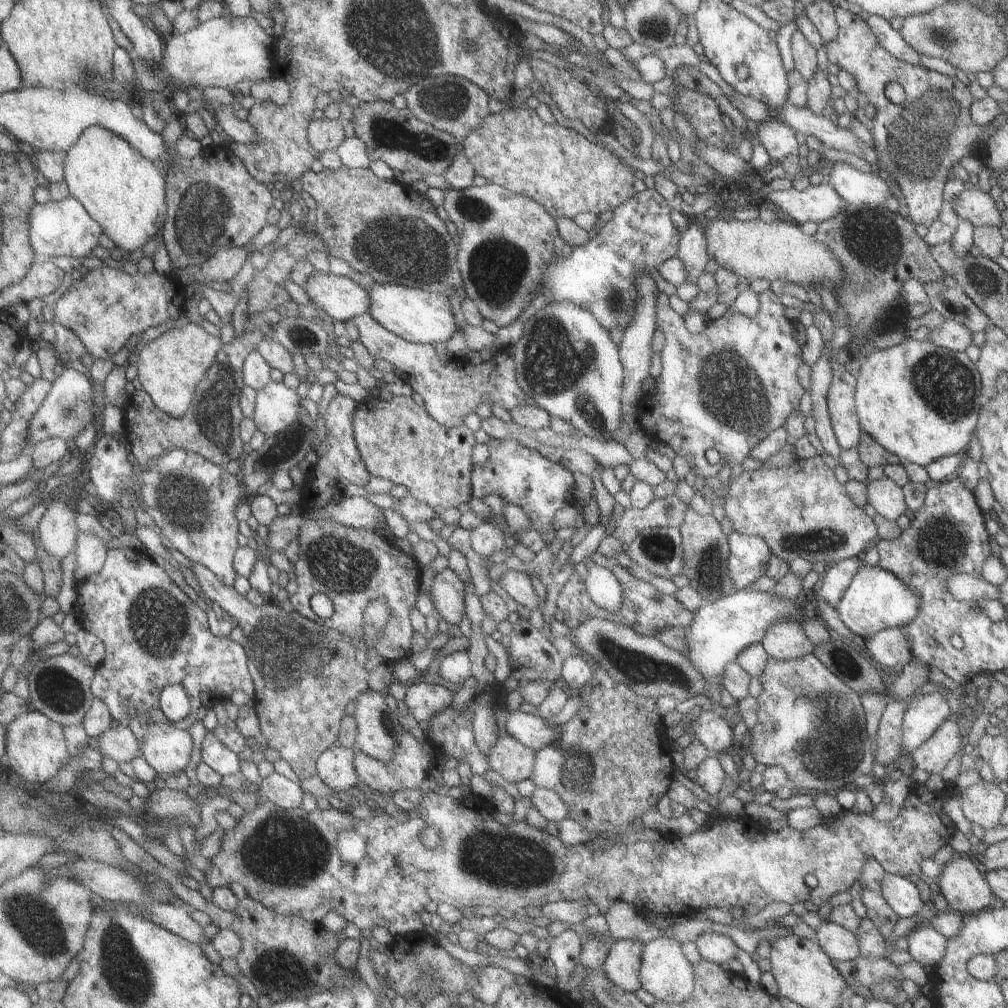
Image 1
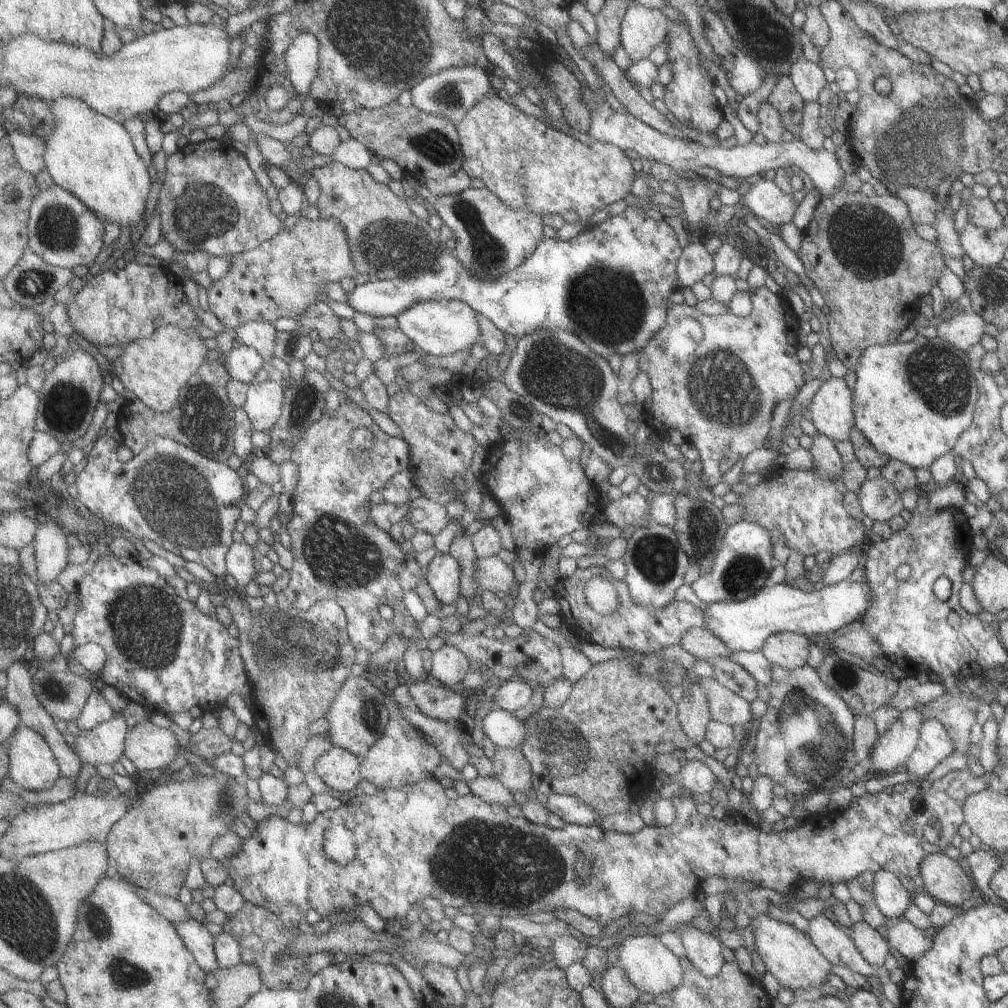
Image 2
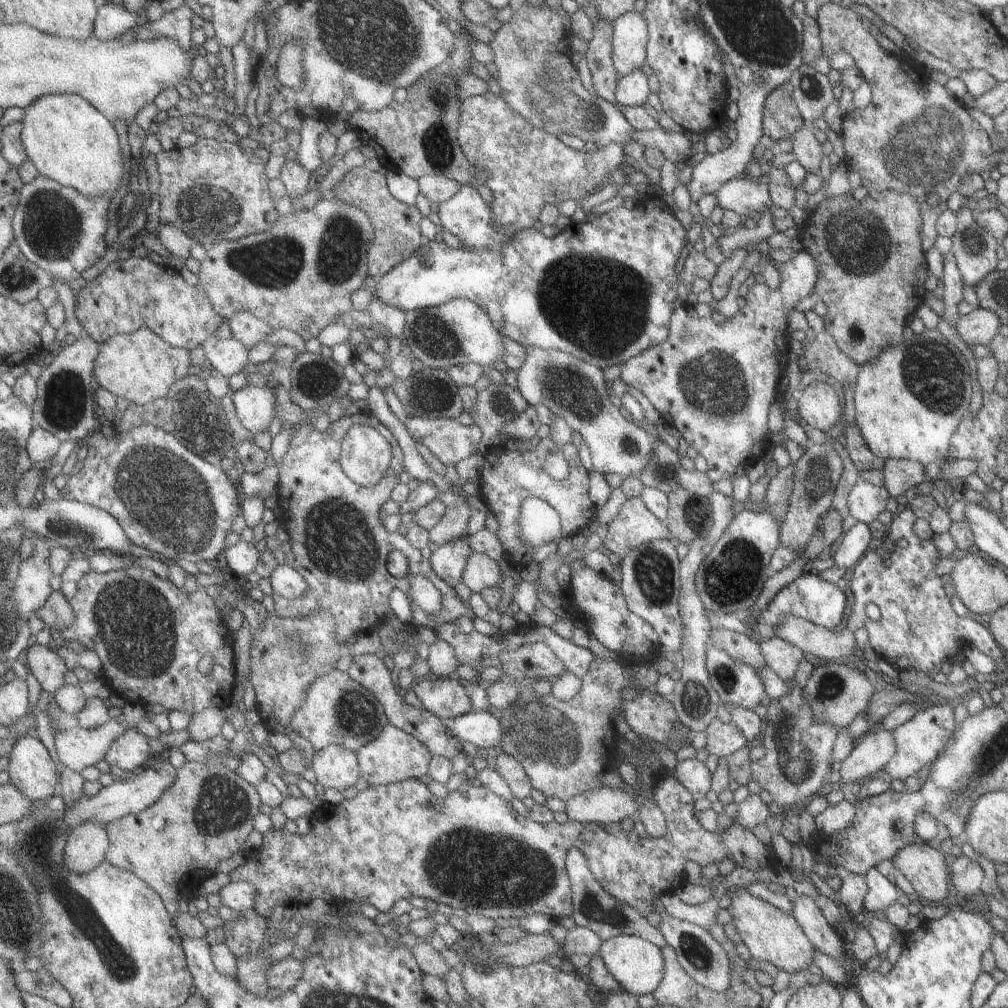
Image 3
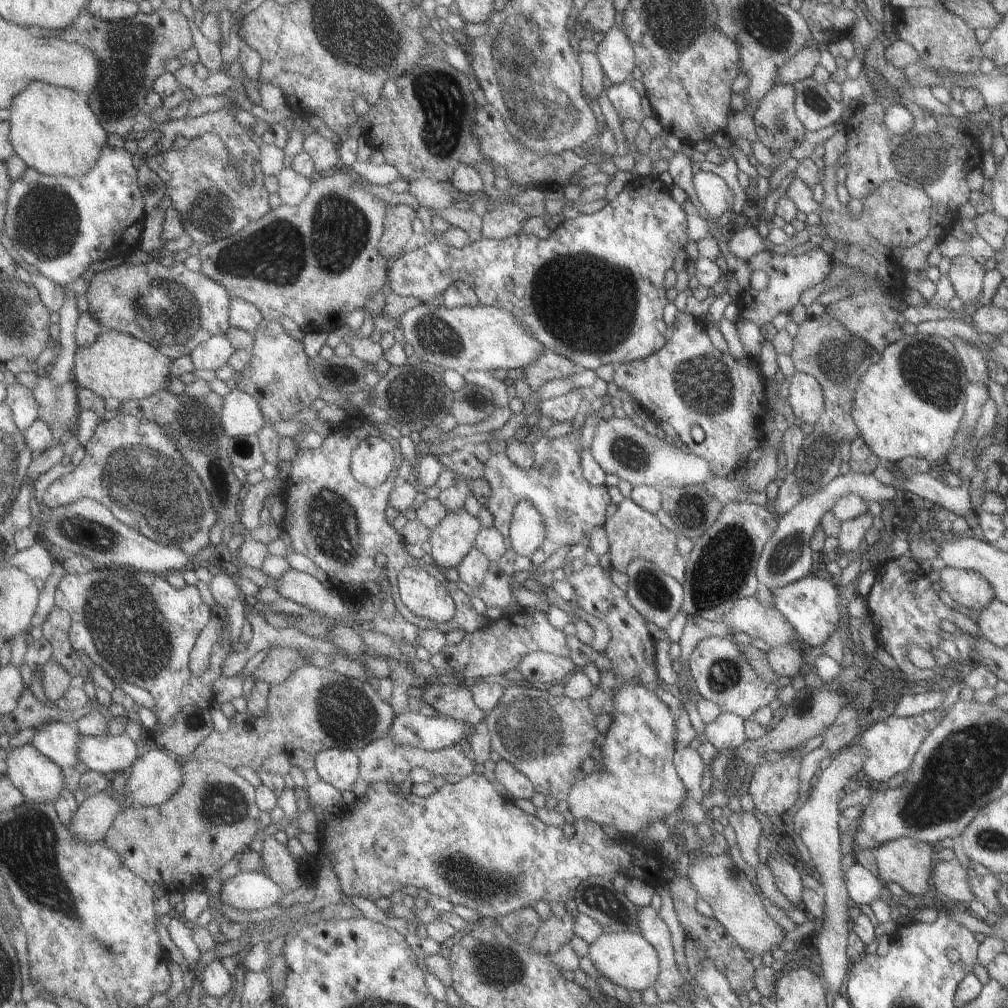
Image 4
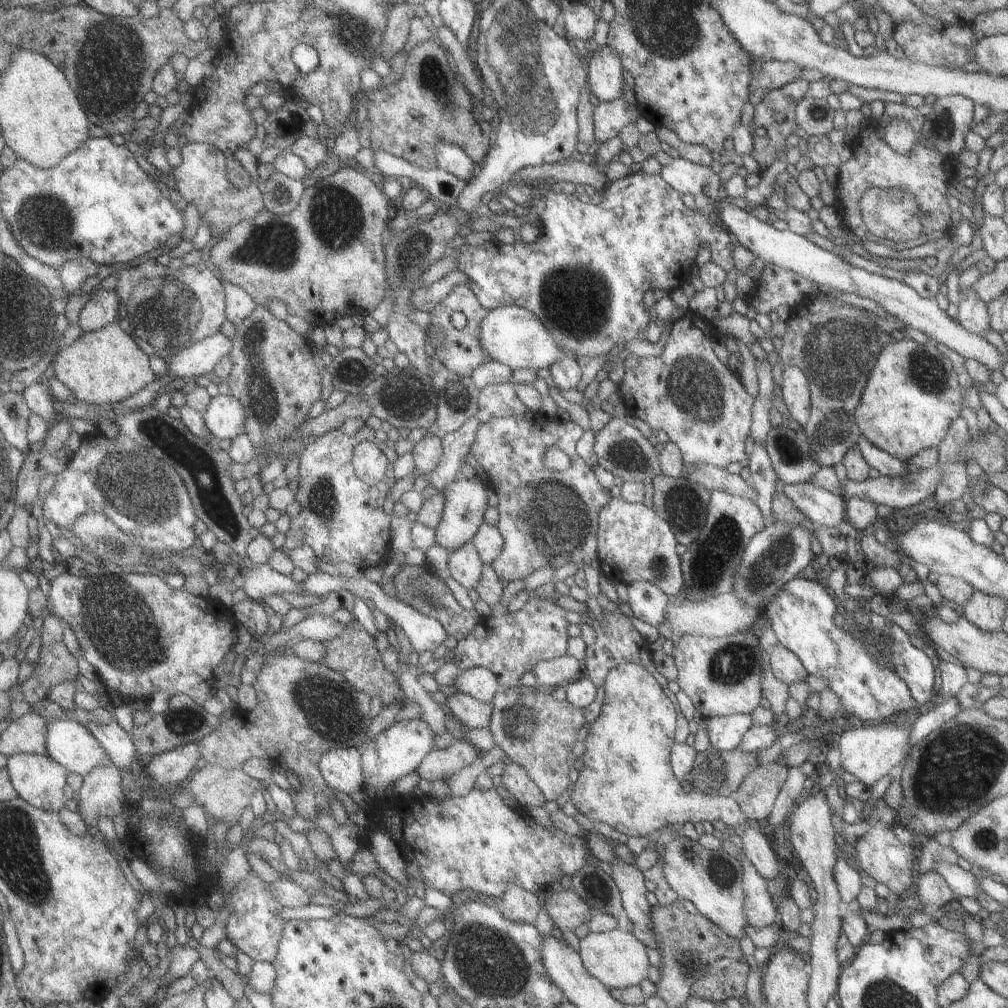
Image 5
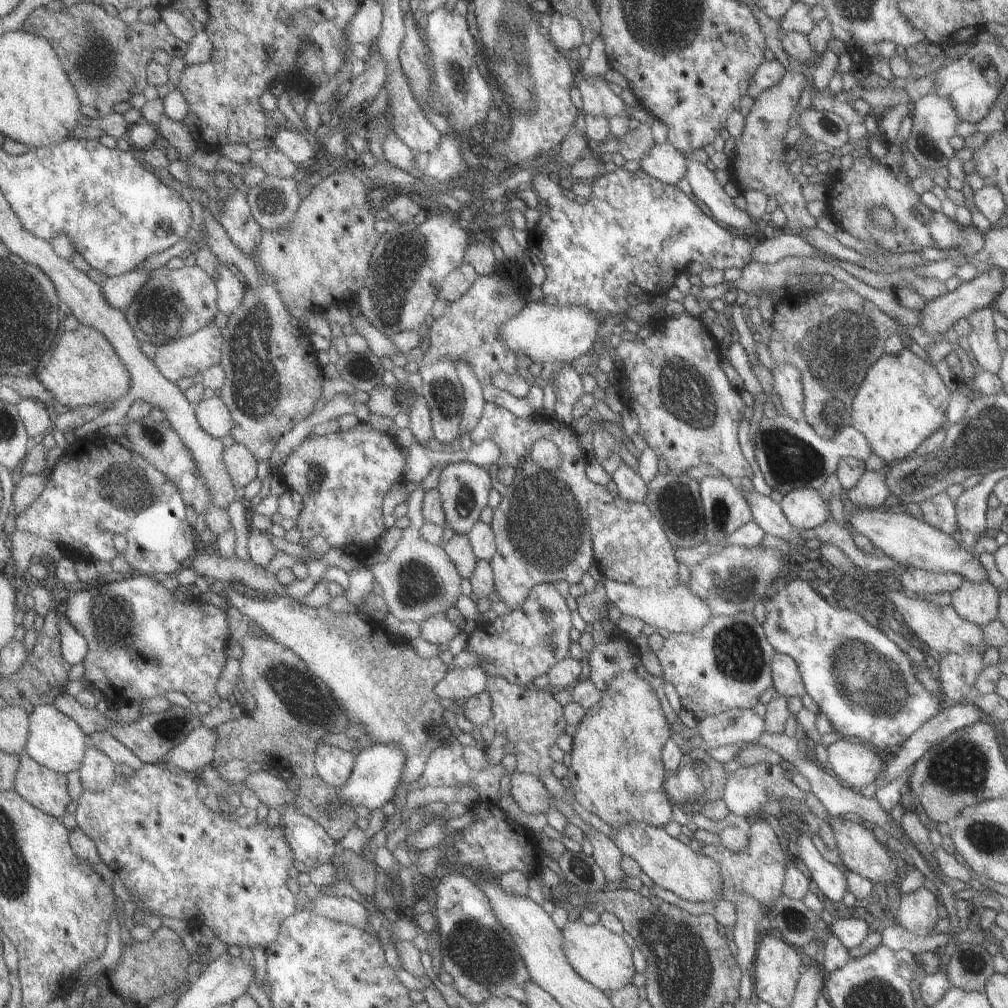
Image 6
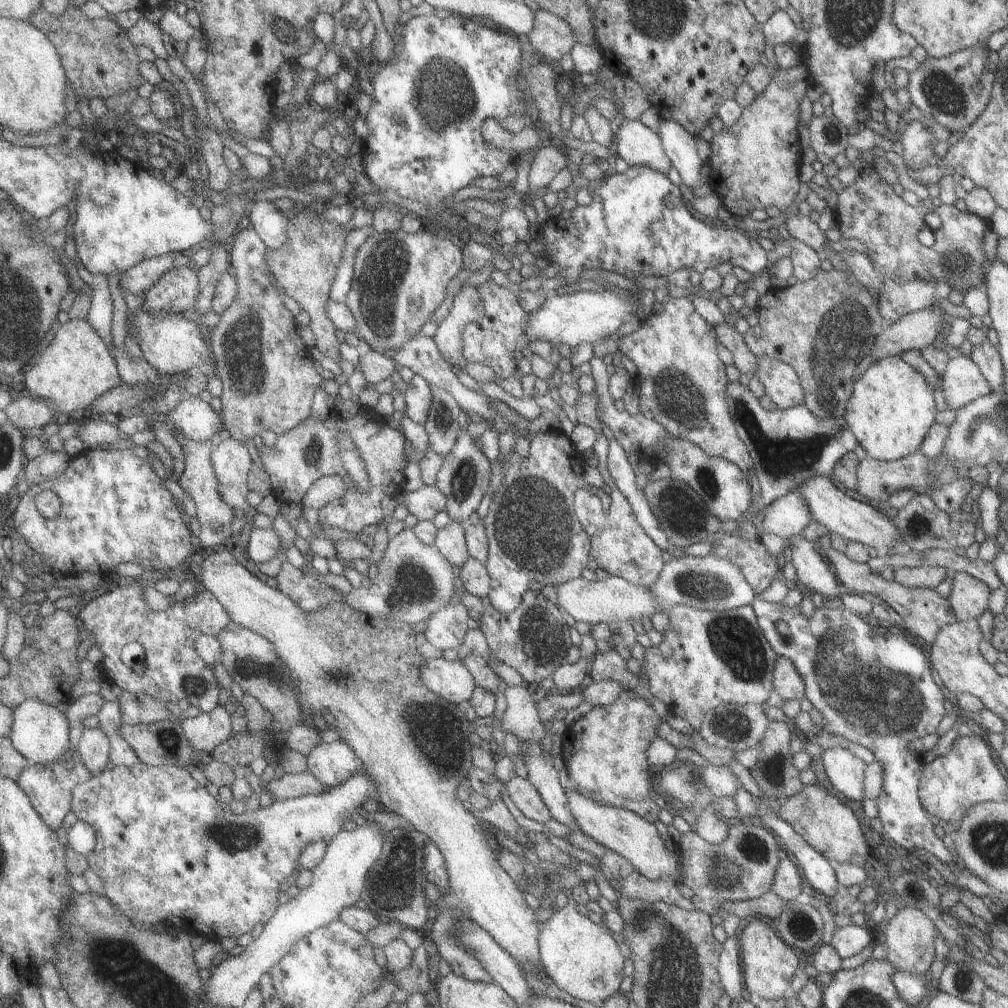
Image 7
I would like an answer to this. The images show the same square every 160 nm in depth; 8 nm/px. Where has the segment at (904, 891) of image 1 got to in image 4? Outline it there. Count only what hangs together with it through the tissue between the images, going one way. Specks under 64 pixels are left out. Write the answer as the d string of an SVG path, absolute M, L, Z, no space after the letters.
M855 863L843 872L843 882L847 890L847 897L855 905L869 905L873 898L887 895L885 884L873 876L858 863Z

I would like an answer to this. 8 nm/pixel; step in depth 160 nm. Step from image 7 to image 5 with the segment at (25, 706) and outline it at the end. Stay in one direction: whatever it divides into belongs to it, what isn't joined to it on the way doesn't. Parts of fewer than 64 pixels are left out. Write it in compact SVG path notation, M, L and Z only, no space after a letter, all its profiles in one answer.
M55 718L55 720L47 720L47 750L49 750L50 758L55 762L59 762L63 768L69 773L77 773L83 778L101 764L111 764L109 754L103 750L101 742L91 734L86 725L77 720L69 720L69 718Z

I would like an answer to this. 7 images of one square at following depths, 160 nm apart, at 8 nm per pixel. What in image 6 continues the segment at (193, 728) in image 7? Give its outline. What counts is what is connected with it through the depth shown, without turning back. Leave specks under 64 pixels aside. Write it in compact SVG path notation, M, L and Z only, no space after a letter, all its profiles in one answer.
M201 724L182 744L167 754L166 765L197 775L213 765L217 742L219 742L217 727L209 728Z

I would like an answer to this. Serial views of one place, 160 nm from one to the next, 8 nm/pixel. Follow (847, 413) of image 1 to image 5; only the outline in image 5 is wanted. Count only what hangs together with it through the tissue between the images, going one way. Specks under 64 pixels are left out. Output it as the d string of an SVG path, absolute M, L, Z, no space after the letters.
M785 365L782 368L780 389L781 398L787 408L788 416L801 427L809 417L809 390L807 380L801 370L795 366Z

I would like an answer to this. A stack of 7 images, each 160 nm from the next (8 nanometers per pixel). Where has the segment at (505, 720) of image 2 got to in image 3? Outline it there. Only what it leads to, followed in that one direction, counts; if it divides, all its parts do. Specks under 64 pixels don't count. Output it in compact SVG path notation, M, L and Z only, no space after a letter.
M473 710L458 718L443 718L441 722L459 742L469 742L479 749L496 748L501 742L501 726L492 710Z

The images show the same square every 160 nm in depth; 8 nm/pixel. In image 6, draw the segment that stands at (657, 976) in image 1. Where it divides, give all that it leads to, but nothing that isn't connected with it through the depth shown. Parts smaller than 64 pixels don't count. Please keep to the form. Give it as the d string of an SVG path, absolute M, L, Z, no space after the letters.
M579 920L565 922L559 930L561 938L561 952L565 960L569 962L569 968L583 978L589 986L601 990L603 994L611 993L630 983L635 974L631 959L631 948L623 942L623 938L617 934L611 934L601 924L586 925Z

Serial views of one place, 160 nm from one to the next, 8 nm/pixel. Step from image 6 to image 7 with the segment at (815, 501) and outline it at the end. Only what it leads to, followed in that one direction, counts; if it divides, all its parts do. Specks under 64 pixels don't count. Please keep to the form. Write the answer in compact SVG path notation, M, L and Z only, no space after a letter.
M795 492L771 500L759 516L763 516L759 522L762 532L783 540L798 535L812 522L805 500Z

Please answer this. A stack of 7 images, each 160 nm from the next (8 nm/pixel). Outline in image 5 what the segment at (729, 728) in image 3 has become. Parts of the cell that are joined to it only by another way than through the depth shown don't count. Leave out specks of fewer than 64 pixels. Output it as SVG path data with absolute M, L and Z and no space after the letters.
M734 713L713 716L707 719L705 724L711 747L719 751L731 751L754 723L751 721L750 714Z

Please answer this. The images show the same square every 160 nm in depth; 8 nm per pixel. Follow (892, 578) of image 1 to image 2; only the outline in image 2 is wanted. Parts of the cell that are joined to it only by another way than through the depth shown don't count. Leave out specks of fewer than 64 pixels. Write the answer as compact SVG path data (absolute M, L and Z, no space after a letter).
M845 580L823 585L821 590L804 592L781 582L763 586L755 594L738 601L709 603L702 610L702 627L718 638L733 653L760 650L763 641L776 632L801 633L817 636L842 630L854 620L859 620L870 606L872 594L865 581Z

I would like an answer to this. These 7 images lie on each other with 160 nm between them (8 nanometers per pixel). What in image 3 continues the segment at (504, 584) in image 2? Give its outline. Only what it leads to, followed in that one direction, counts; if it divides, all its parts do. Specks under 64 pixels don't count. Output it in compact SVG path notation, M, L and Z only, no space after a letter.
M473 551L464 571L462 582L472 593L480 594L489 586L498 584L499 572L498 564L491 556Z

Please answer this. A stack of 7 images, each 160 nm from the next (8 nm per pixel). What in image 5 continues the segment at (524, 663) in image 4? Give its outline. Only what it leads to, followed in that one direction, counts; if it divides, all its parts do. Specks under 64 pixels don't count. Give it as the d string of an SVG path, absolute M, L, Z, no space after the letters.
M562 655L547 662L539 662L530 671L535 676L535 685L564 687L569 681L578 677L579 662L568 655Z

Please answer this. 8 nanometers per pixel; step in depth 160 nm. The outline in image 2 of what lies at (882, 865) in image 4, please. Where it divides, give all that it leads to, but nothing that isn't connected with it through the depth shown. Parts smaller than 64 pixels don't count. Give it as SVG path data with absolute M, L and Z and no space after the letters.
M942 852L921 857L918 875L923 881L924 893L935 902L961 907L981 899L970 876L963 872L956 860Z

